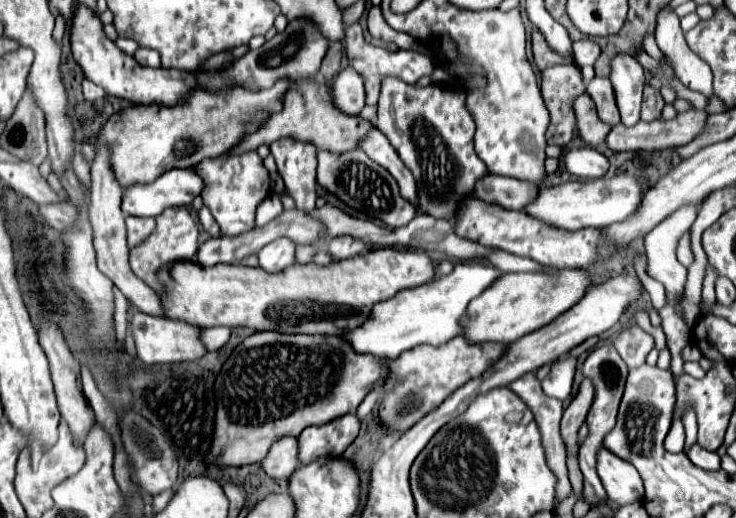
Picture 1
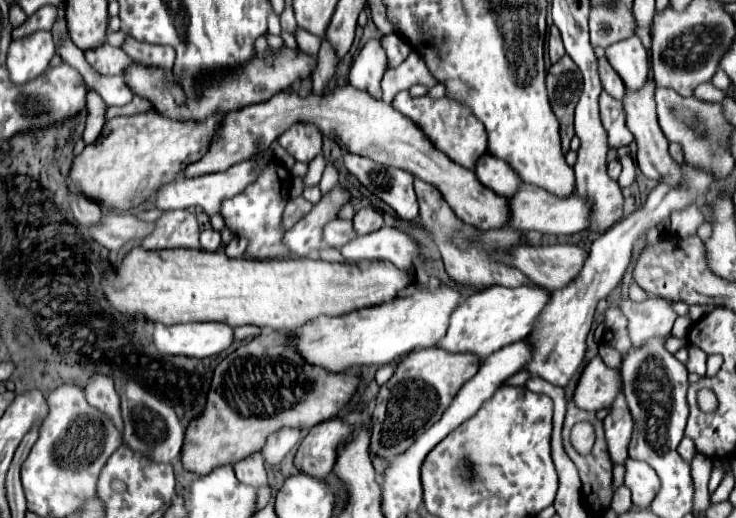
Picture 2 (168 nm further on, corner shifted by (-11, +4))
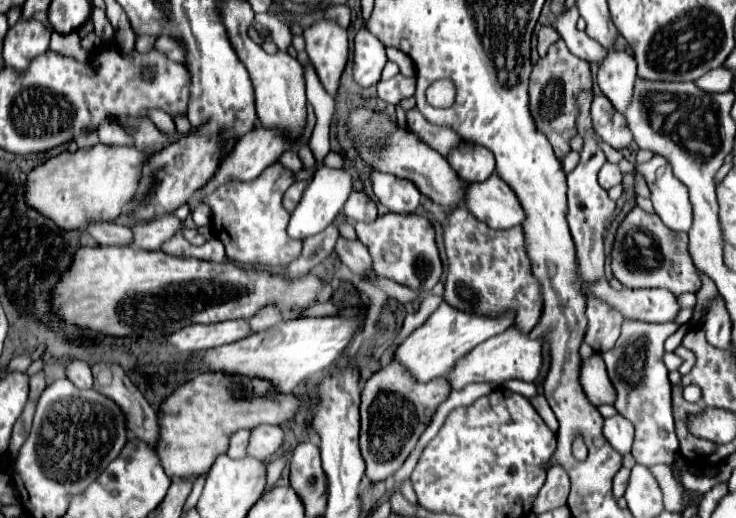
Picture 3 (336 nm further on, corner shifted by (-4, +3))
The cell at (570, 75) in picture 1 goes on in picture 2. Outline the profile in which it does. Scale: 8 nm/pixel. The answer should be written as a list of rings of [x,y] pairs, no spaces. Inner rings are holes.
[[[561,57],[547,73],[547,93],[551,107],[561,123],[561,145],[563,153],[569,151],[569,141],[573,139],[573,111],[579,101],[579,93],[583,91],[583,77],[579,67],[571,61],[571,57]]]

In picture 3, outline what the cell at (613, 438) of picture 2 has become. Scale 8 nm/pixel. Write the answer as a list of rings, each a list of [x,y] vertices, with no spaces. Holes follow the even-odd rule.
[[[620,414],[604,420],[604,436],[620,454],[628,454],[634,440],[634,426]]]

